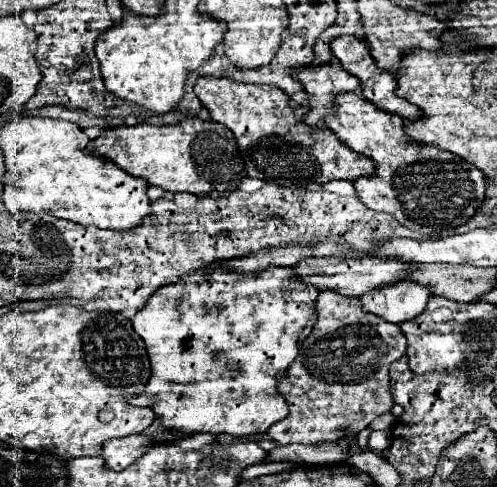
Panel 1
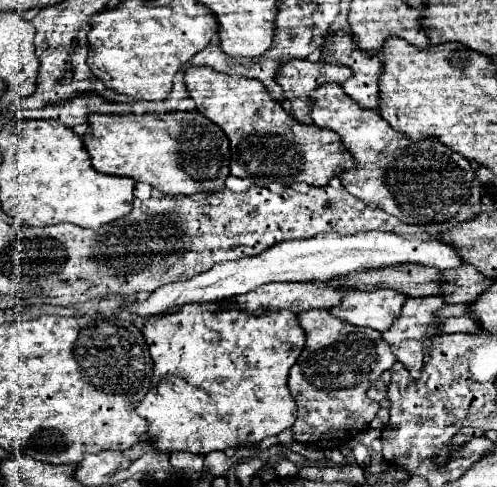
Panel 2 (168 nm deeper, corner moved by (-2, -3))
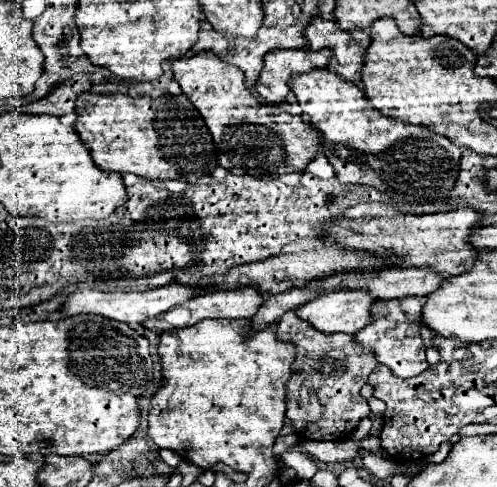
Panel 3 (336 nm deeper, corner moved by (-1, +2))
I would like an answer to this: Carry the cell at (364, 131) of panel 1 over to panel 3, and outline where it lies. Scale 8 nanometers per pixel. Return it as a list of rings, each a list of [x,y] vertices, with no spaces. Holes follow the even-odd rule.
[[[318,68],[302,76],[294,76],[294,80],[290,80],[290,90],[296,94],[302,114],[322,134],[320,150],[334,166],[334,172],[342,184],[374,186],[378,190],[388,192],[396,204],[424,204],[434,198],[444,198],[454,188],[462,150],[454,146],[448,138],[430,132],[426,126],[414,126],[402,120],[382,116],[378,110],[368,106],[368,100],[360,90],[360,86],[342,80],[342,76],[326,68]]]

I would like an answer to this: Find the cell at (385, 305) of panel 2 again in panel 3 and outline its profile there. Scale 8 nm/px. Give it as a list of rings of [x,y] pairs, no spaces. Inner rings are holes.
[[[332,292],[296,310],[302,320],[326,334],[356,334],[370,322],[372,300],[366,292]]]

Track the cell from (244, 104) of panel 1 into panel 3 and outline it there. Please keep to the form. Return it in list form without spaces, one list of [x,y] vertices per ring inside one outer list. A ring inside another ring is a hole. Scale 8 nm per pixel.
[[[200,52],[192,58],[174,60],[172,72],[182,92],[210,128],[218,152],[218,164],[222,168],[234,174],[250,174],[256,178],[268,176],[270,172],[304,172],[308,162],[318,152],[320,134],[316,128],[302,122],[300,116],[256,116],[256,98],[246,88],[244,74],[236,66],[220,60],[216,54]]]

